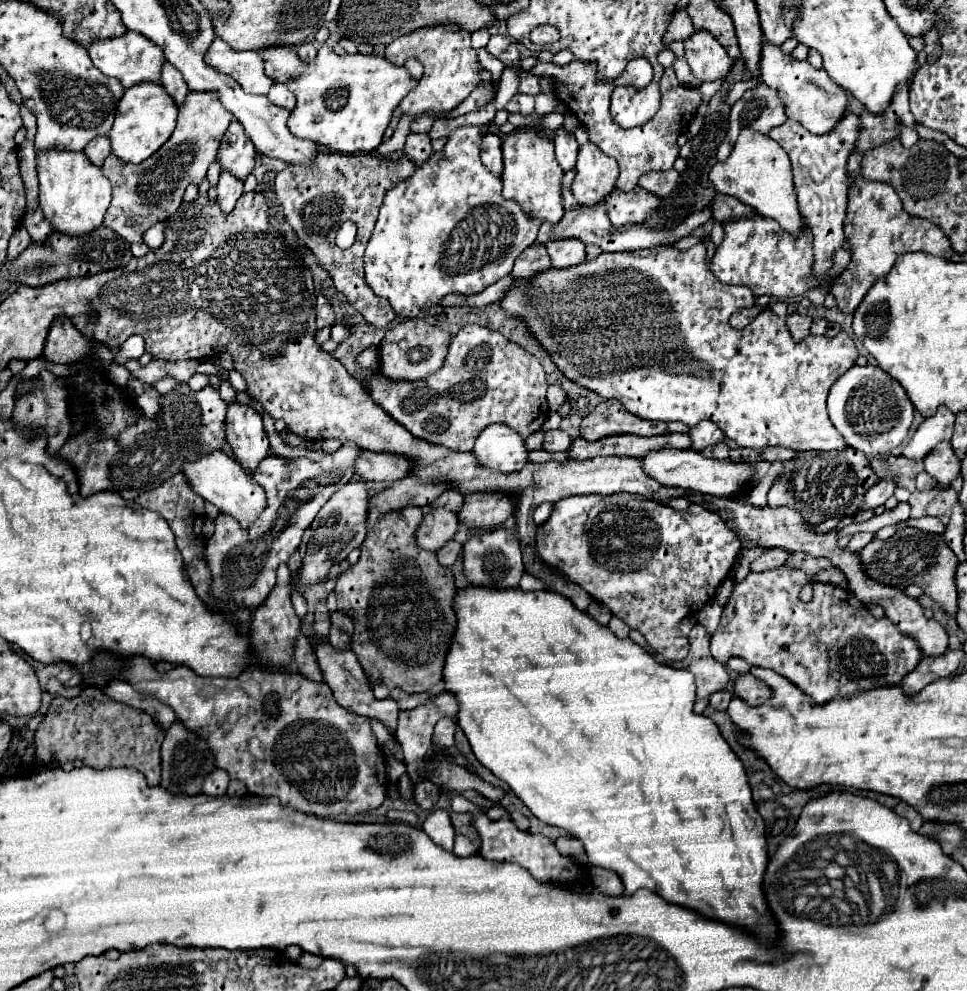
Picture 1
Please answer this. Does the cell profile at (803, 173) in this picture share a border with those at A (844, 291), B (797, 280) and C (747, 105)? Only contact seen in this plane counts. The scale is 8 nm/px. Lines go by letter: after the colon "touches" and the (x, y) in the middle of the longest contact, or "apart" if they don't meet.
A: touches (847, 195)
B: touches (812, 251)
C: touches (776, 126)

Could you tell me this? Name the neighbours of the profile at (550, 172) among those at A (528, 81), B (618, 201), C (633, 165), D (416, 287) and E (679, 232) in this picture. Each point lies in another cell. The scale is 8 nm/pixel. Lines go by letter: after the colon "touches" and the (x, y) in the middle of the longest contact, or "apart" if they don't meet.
A: apart
B: apart
C: apart
D: touches (517, 203)
E: touches (554, 223)

